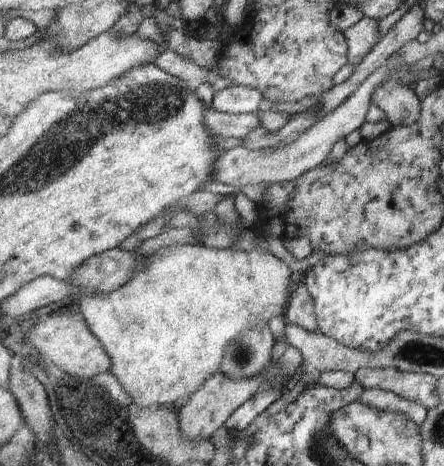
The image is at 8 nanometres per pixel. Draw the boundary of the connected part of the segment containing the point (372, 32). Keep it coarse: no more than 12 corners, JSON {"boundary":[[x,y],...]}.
{"boundary":[[364,16],[345,31],[349,64],[357,65],[380,41],[378,20]]}

